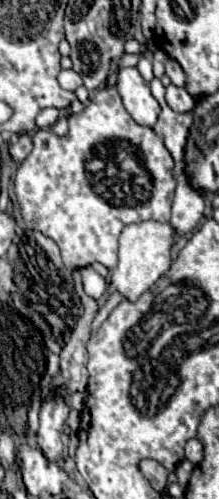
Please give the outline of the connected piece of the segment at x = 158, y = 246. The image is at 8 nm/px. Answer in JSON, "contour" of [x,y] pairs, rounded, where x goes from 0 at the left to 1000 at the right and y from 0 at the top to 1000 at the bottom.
{"contour":[[[653,443],[653,447],[598,447],[562,459],[543,475],[543,527],[498,547],[498,575],[562,591],[580,603],[626,603],[644,587],[680,583],[699,567],[772,543],[781,535],[781,495],[799,487],[790,459],[753,447],[717,443]]]}

